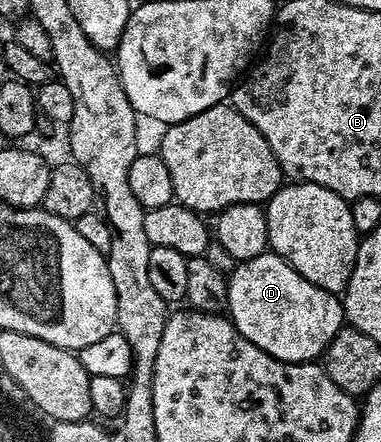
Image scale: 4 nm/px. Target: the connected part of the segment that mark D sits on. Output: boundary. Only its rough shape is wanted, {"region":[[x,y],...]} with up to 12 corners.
{"region":[[273,251],[239,261],[226,309],[256,347],[313,362],[341,300]]}

